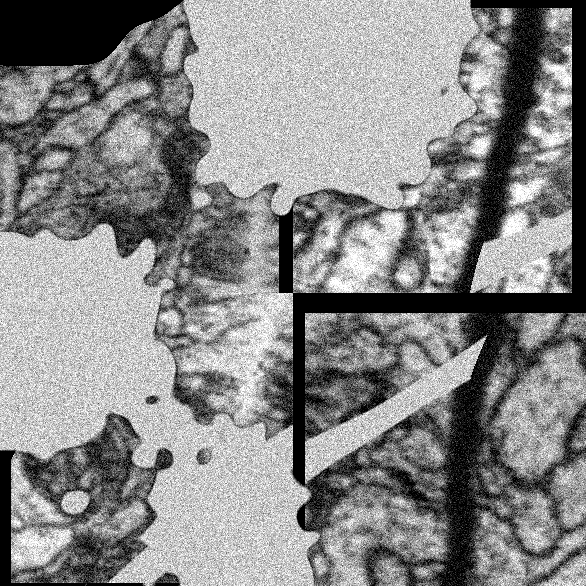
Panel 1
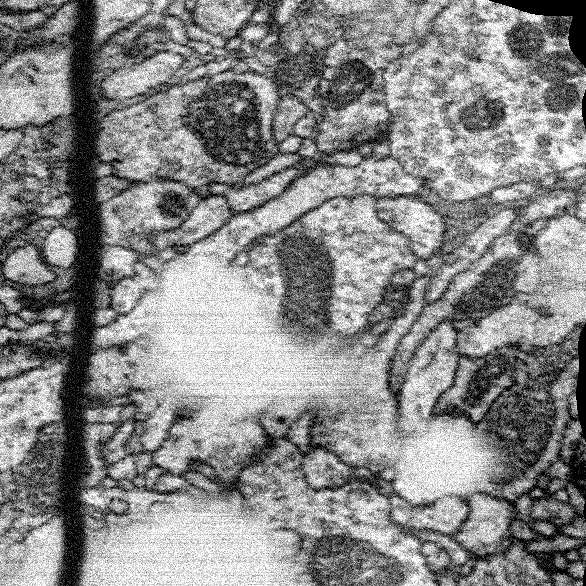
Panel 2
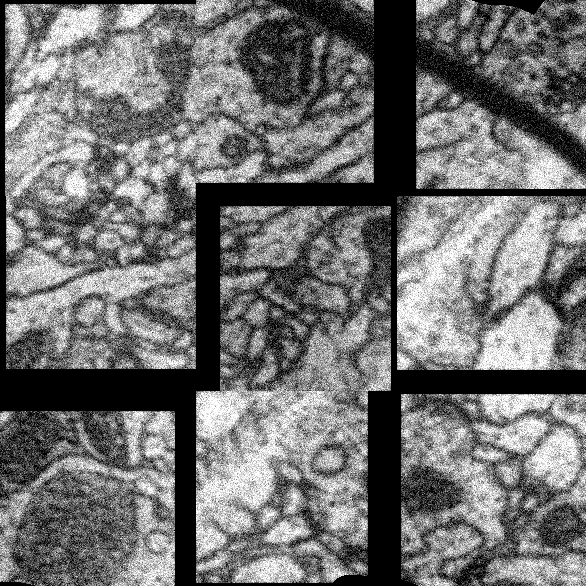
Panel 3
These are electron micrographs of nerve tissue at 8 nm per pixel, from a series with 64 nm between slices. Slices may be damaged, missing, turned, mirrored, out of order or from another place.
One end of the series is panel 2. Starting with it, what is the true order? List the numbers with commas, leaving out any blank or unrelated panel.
2, 3, 1

